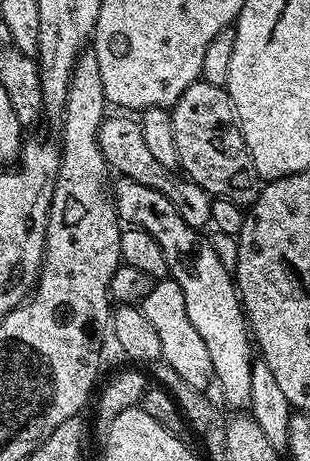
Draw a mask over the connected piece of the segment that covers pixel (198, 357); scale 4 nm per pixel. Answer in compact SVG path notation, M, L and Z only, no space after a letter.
M169 279L159 280L152 291L141 298L140 308L144 315L148 315L152 328L160 339L164 364L172 367L172 371L176 371L176 375L180 375L184 383L203 391L209 390L209 385L215 380L212 359L208 356L208 346L204 344L204 339L200 339L200 331L196 331L192 319L188 319L188 306L184 303L184 291L180 283Z

